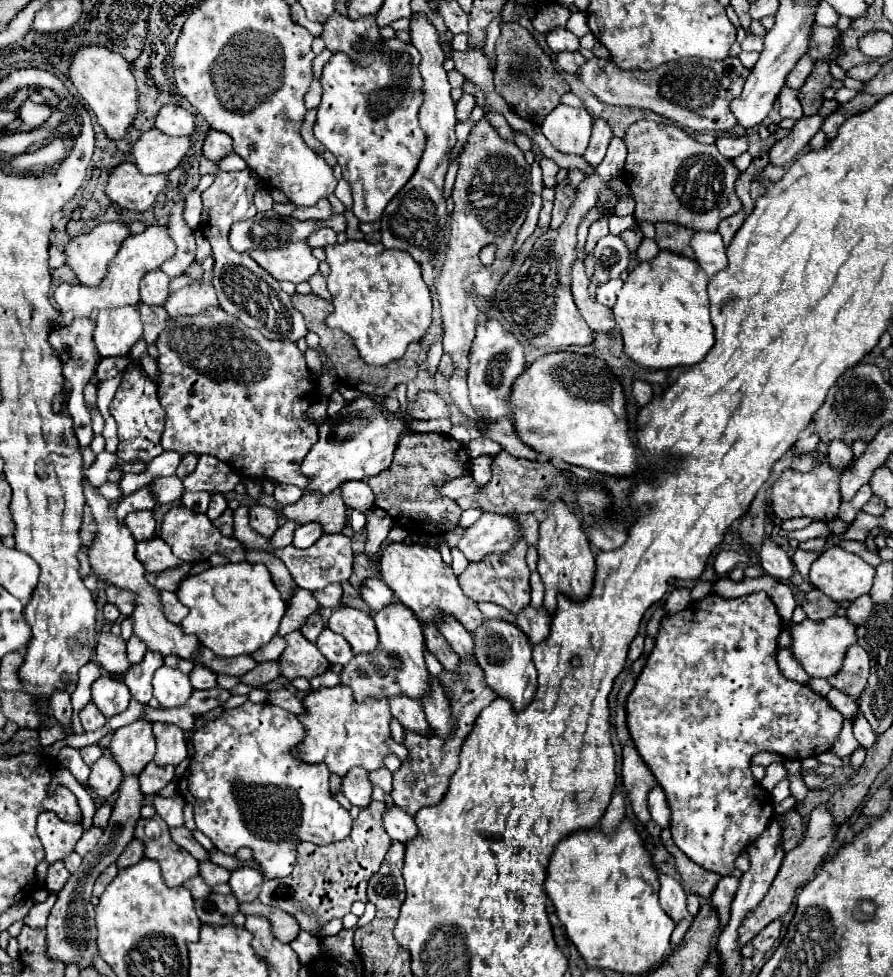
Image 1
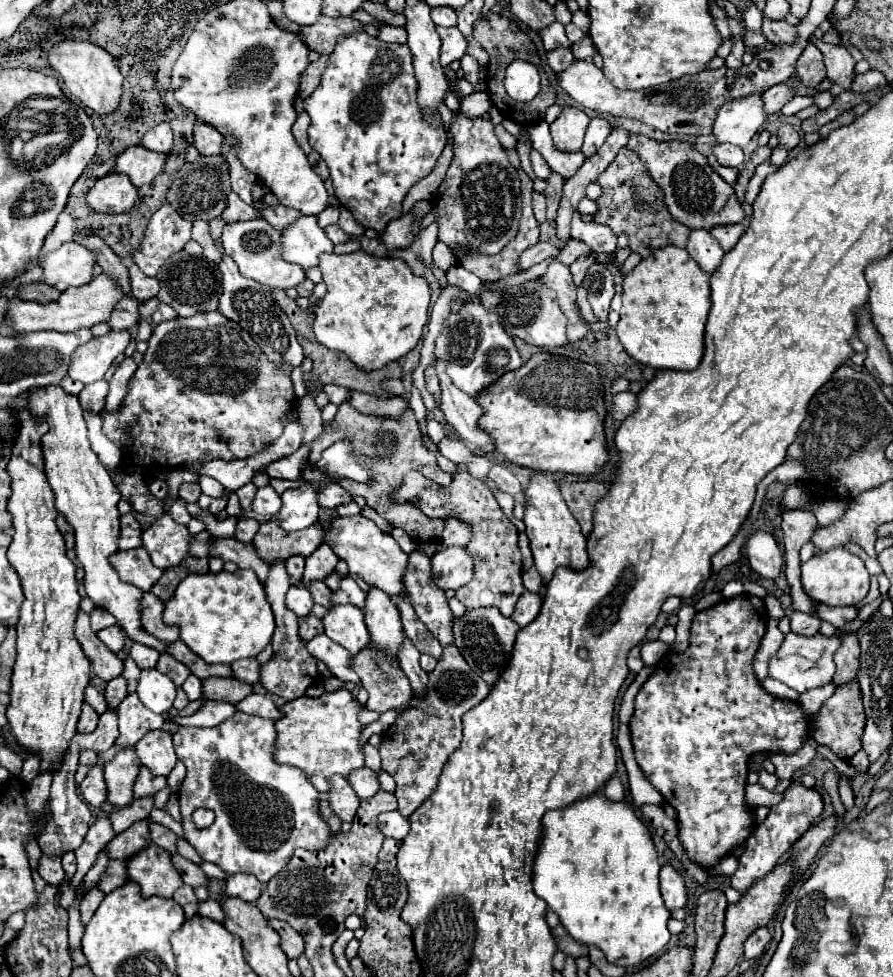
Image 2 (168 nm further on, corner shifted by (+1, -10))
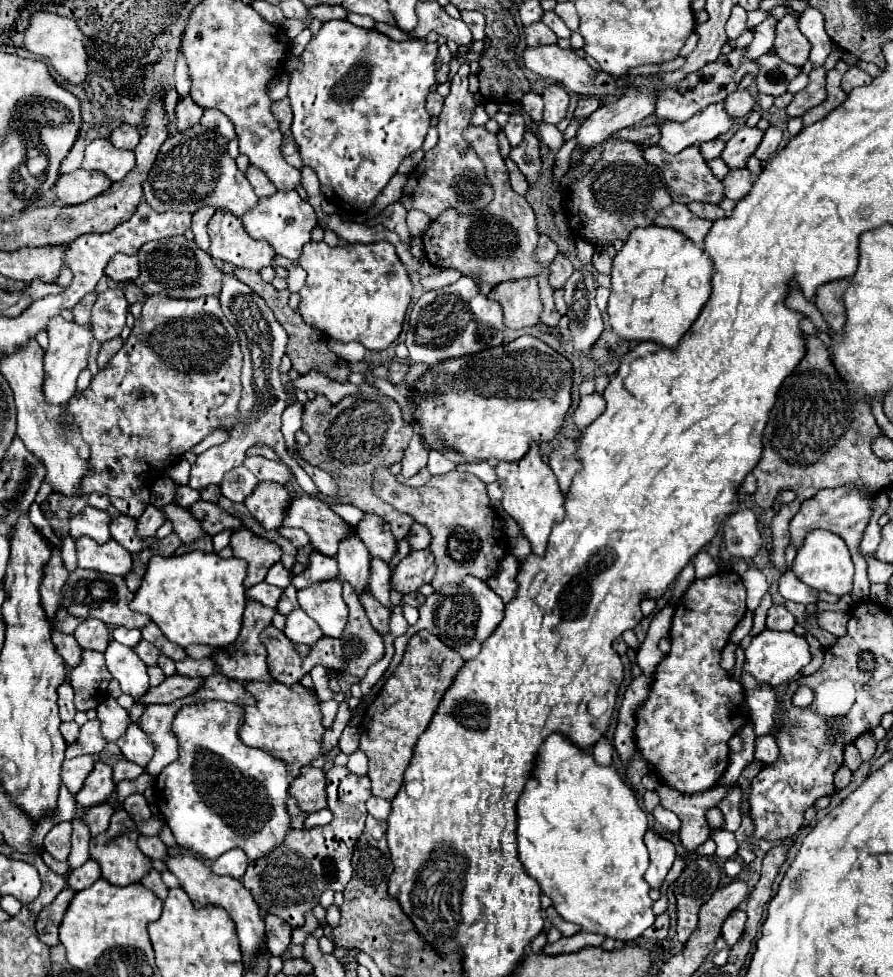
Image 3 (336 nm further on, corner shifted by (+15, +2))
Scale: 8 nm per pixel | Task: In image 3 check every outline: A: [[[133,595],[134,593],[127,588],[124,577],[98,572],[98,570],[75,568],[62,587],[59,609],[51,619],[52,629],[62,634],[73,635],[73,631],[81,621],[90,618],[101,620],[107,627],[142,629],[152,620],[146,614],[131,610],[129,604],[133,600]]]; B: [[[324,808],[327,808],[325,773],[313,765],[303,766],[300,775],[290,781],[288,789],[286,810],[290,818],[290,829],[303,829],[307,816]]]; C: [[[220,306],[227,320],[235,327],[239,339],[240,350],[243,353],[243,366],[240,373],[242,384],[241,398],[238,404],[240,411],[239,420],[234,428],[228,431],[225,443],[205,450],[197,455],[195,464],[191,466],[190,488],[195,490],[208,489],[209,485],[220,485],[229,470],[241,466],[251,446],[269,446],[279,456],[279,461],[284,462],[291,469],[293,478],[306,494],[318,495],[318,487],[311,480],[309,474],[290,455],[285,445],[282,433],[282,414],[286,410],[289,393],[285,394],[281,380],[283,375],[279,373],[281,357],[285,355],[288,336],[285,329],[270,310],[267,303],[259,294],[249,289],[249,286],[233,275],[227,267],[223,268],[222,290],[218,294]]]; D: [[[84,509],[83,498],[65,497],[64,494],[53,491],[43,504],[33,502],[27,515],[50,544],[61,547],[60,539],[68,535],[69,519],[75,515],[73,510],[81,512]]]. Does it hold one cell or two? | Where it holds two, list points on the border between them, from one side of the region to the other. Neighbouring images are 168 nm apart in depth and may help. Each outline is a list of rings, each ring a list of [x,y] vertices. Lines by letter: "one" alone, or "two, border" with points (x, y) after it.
A: two, border (59, 609), (63, 609), (70, 615), (77, 617), (80, 621)
B: two, border (288, 797), (291, 796), (296, 804), (308, 814)
C: one
D: two, border (40, 505), (43, 516), (50, 524), (52, 530), (60, 537)

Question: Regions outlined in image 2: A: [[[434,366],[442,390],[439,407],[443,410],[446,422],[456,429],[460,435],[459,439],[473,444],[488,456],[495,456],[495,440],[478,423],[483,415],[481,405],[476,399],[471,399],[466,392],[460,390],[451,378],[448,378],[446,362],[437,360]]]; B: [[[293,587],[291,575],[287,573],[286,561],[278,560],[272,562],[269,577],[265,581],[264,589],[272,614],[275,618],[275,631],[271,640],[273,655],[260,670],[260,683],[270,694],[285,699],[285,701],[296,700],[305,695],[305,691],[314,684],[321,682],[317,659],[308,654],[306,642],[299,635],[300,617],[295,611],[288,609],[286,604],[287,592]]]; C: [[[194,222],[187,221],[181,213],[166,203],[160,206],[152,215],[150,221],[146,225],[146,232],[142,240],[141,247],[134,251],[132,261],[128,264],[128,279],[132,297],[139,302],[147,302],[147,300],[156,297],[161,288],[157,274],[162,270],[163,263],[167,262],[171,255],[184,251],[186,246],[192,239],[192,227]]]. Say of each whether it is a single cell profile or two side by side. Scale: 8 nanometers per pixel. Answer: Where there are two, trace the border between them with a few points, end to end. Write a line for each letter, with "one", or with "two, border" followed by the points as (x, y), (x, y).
A: one
B: one
C: two, border (131, 262), (147, 275), (155, 277)

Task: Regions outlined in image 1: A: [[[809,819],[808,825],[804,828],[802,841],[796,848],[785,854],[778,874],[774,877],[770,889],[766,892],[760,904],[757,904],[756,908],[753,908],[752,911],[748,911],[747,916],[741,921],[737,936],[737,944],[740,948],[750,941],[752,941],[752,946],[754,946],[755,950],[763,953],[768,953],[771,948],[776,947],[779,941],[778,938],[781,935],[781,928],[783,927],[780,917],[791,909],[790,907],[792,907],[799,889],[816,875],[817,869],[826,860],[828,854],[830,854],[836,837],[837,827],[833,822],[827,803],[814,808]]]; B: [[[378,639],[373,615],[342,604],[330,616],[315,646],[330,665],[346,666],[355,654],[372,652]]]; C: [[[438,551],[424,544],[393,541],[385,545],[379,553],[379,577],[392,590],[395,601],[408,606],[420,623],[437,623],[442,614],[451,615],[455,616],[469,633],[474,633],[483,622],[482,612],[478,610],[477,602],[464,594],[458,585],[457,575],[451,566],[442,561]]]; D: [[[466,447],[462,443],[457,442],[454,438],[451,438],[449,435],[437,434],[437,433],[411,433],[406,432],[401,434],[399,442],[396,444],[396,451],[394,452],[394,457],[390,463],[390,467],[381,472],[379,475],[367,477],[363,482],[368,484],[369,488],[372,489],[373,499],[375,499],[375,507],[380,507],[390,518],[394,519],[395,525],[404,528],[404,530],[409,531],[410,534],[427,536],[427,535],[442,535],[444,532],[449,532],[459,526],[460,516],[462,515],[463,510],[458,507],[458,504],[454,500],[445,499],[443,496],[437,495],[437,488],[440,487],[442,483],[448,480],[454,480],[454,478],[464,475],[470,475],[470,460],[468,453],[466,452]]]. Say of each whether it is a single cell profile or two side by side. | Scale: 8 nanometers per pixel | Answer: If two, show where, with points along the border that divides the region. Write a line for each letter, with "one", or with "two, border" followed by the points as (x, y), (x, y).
A: two, border (779, 919), (770, 921), (751, 940)
B: two, border (327, 626), (329, 629), (338, 632), (345, 639), (354, 654)
C: one
D: one

